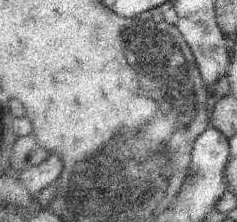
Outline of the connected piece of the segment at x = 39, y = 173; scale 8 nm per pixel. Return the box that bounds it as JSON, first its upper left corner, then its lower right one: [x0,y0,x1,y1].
[17,153,63,196]

